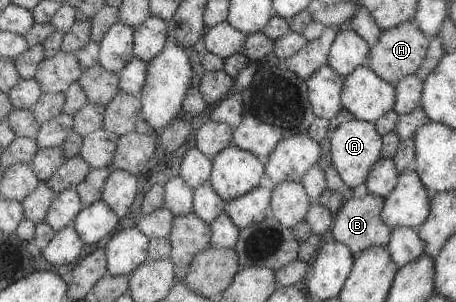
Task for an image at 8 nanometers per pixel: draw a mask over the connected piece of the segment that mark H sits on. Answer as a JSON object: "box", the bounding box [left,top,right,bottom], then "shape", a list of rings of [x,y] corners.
{"box":[366,21,430,85],"shape":[[[406,21],[391,29],[382,32],[378,41],[369,49],[366,57],[367,69],[374,73],[378,79],[392,85],[396,84],[402,77],[412,75],[422,63],[426,47],[430,37],[424,35],[414,25],[414,21]]]}

